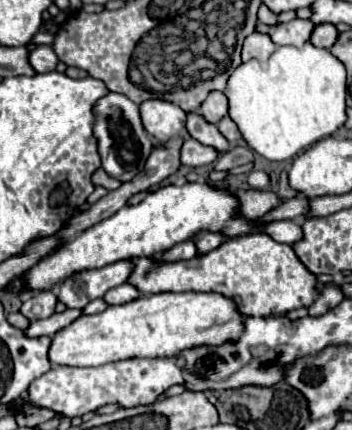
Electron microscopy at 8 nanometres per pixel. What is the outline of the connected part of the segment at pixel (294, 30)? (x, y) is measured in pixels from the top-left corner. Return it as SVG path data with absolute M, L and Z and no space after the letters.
M291 20L291 22L279 22L275 26L257 24L257 32L267 34L275 44L291 44L301 48L305 42L309 42L309 36L313 32L315 24L311 20Z

